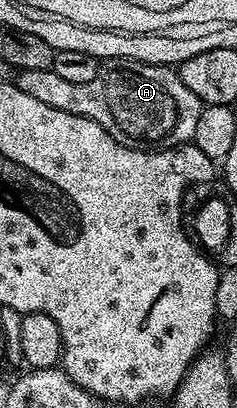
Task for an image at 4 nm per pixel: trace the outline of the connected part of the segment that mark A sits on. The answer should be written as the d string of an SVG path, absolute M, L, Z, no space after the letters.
M104 61L89 83L69 83L51 68L41 71L18 70L17 84L25 95L33 95L57 111L81 115L97 123L117 143L130 149L173 149L188 144L197 131L204 104L181 83L178 72L170 65L150 65L136 61Z

